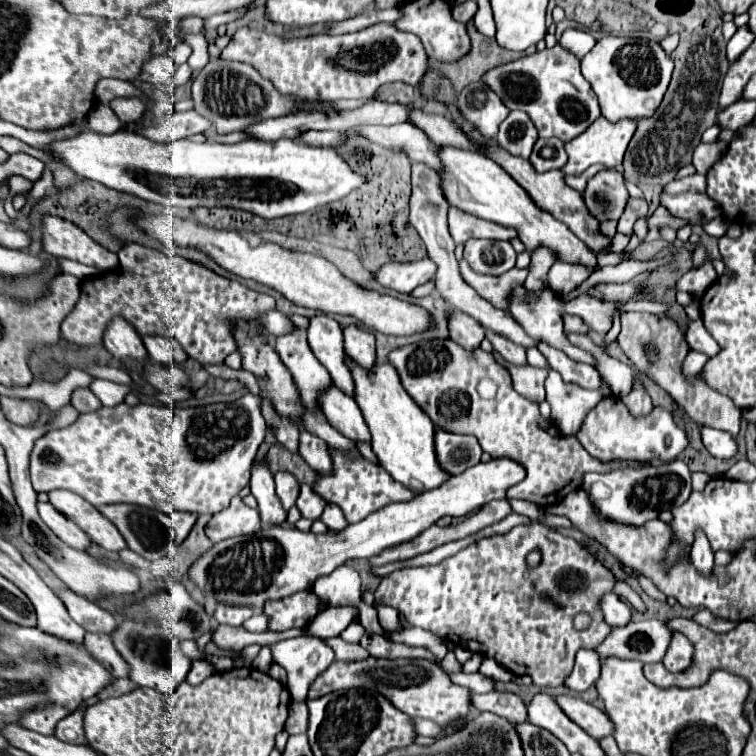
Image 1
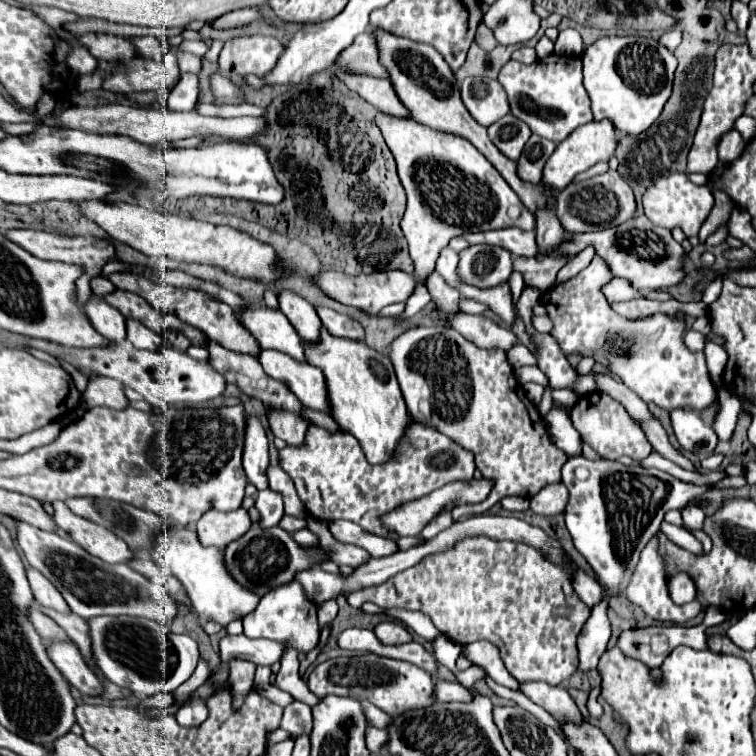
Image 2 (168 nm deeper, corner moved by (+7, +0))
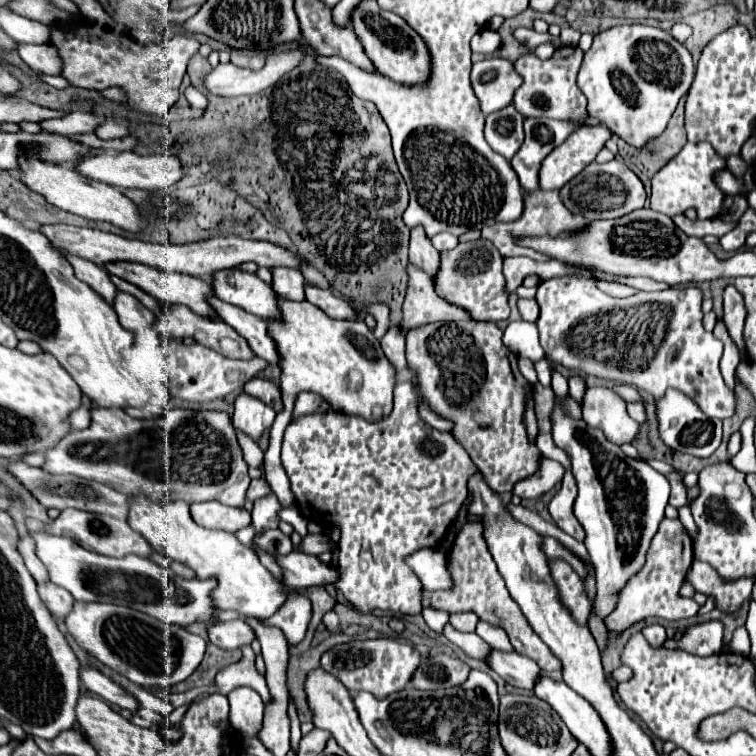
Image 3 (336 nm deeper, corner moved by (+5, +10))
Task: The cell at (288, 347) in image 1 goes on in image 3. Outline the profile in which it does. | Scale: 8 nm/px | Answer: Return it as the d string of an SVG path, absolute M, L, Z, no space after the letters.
M219 270L215 272L211 284L215 288L215 296L233 306L243 308L245 312L263 318L265 322L281 318L277 304L279 296L273 292L269 284L265 284L255 274L237 270Z

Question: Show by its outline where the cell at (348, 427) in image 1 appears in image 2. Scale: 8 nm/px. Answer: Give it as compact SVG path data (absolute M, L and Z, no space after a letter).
M261 350L257 360L271 378L289 386L303 406L329 412L327 386L321 370L307 362L297 362L279 350Z

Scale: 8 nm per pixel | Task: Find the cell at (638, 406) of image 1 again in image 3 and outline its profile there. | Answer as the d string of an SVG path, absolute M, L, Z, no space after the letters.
M563 276L543 280L537 288L537 302L541 316L537 320L539 338L545 354L555 362L573 370L583 370L617 384L631 384L649 392L655 400L665 396L669 388L681 390L685 396L695 400L701 410L711 418L729 418L735 412L733 392L725 386L719 372L719 360L723 352L723 342L711 332L703 330L701 318L701 290L699 288L669 288L663 292L637 294L617 302L615 298L603 294L595 282Z

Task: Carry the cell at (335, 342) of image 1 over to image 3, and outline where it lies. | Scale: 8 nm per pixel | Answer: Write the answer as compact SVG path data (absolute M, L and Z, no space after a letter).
M273 268L273 290L279 298L303 302L305 300L305 278L293 268Z

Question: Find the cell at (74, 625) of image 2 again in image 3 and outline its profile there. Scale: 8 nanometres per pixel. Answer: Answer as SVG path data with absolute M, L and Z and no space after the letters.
M51 582L39 586L39 596L55 618L65 618L75 604L75 598L69 592L65 592L63 588L59 588Z

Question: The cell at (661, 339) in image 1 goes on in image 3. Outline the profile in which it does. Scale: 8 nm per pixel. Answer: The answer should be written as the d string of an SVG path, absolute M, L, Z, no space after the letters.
M603 280L603 282L597 282L597 286L599 286L599 290L603 290L609 296L615 296L615 298L627 298L627 296L633 296L639 292L637 288L621 284L621 282L605 282Z

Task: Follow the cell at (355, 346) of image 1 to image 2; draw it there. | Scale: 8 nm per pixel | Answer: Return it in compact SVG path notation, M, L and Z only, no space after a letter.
M317 306L315 308L323 326L329 330L329 334L333 336L341 336L341 338L353 338L353 340L363 340L365 338L365 332L363 332L363 326L353 320L351 316L347 314L339 314L331 308L325 308L325 306Z

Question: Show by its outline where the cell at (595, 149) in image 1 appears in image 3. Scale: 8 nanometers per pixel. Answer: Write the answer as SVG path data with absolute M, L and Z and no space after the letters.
M579 126L561 146L557 146L541 164L539 184L541 190L559 190L573 176L577 176L587 164L591 164L597 152L611 138L611 130L599 126Z

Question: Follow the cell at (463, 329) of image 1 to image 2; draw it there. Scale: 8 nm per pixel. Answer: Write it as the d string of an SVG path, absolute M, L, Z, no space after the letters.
M437 272L429 274L429 278L425 280L425 286L427 286L427 290L429 290L431 298L433 298L433 300L431 300L433 306L437 306L437 308L441 308L441 310L445 310L445 312L459 312L459 308L457 308L459 294L457 294L457 290L453 290L453 288L441 278L441 274L437 274Z

